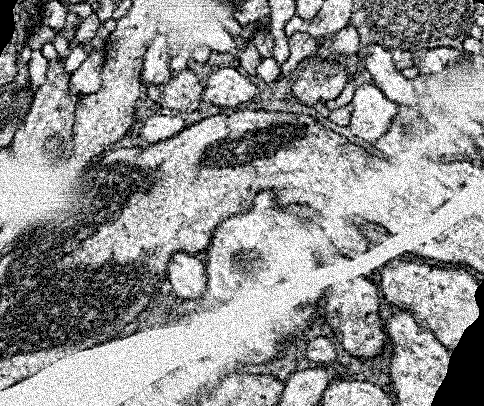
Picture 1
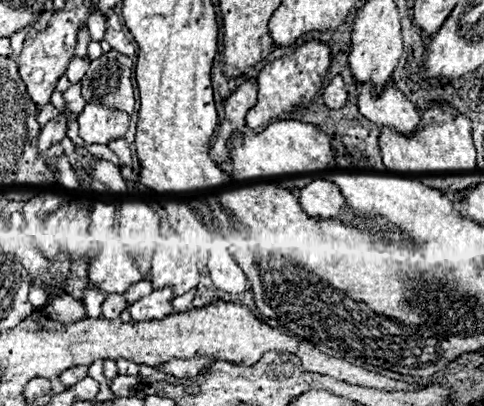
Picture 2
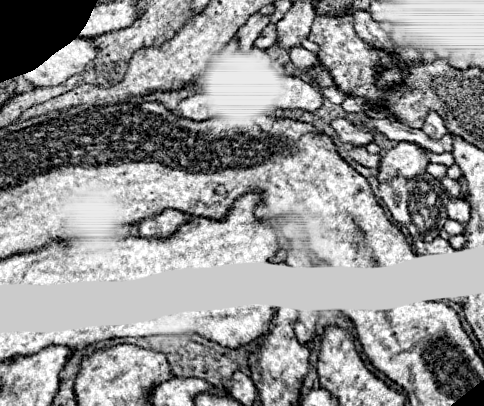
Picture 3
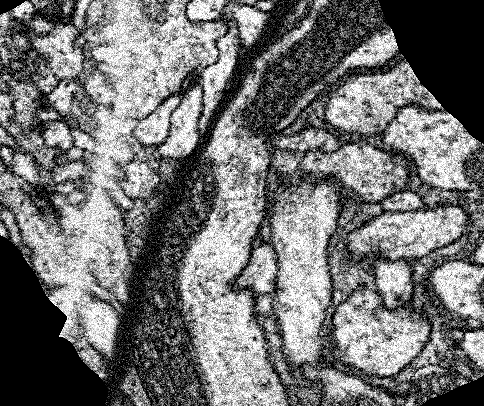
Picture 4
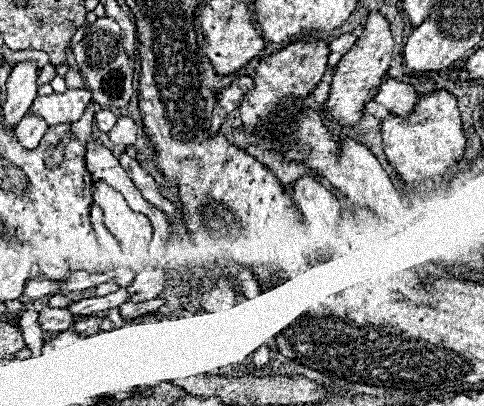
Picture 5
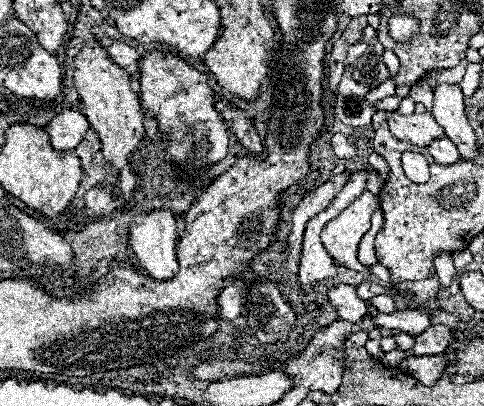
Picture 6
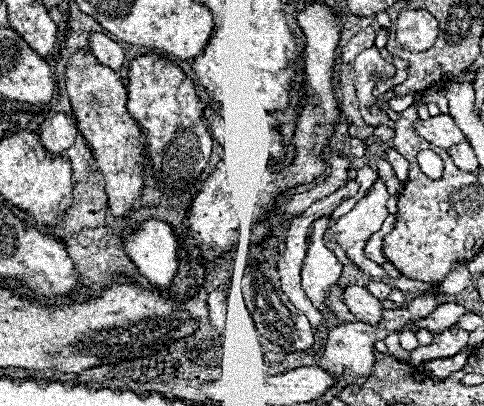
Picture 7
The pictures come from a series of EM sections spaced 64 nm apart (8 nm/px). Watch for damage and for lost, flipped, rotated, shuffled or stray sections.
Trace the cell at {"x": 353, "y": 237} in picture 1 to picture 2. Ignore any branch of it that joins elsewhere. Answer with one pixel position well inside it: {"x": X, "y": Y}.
{"x": 245, "y": 96}

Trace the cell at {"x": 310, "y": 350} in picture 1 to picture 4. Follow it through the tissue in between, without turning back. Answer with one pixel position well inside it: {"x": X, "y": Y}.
{"x": 408, "y": 201}

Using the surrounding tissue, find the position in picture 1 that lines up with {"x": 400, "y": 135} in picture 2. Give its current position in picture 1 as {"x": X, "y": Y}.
{"x": 263, "y": 398}

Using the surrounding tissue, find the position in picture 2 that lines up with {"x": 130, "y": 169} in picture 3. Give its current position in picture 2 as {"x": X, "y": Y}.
{"x": 324, "y": 266}

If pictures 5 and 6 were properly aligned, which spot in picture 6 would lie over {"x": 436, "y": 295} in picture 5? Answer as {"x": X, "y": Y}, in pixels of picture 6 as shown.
{"x": 60, "y": 284}

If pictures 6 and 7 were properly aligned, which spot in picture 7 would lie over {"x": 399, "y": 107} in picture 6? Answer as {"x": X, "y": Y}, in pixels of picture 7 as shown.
{"x": 415, "y": 108}

